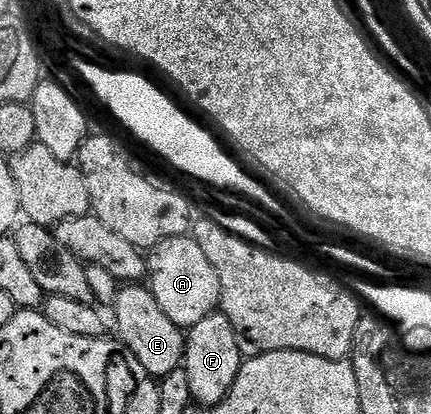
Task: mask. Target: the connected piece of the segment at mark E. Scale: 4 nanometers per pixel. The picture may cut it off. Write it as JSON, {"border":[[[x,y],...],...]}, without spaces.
{"border":[[[125,285],[117,292],[117,301],[112,308],[117,318],[116,338],[135,353],[136,366],[142,367],[146,375],[164,377],[171,369],[182,366],[185,361],[186,332],[155,301],[153,292],[145,285]]]}

